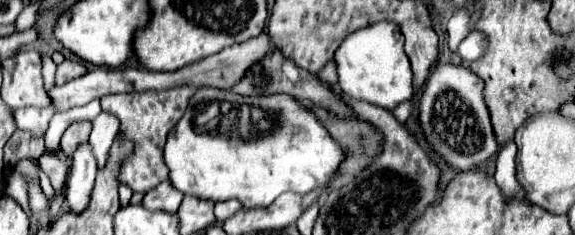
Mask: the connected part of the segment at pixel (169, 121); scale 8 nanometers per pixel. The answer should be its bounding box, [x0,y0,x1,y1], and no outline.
[101,87,193,193]

